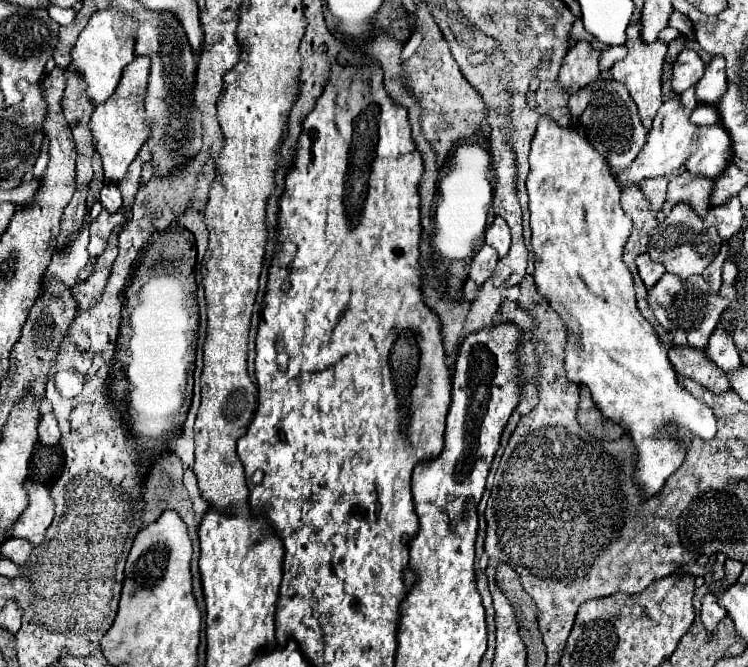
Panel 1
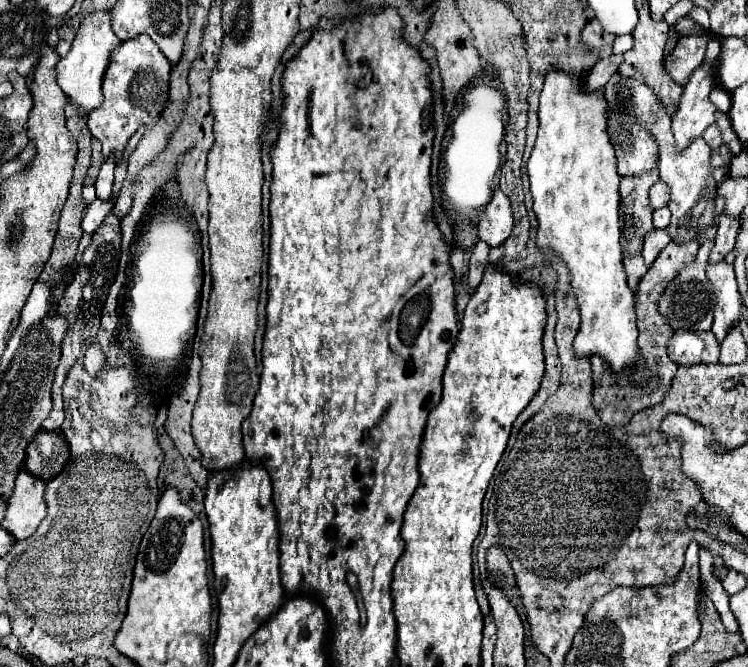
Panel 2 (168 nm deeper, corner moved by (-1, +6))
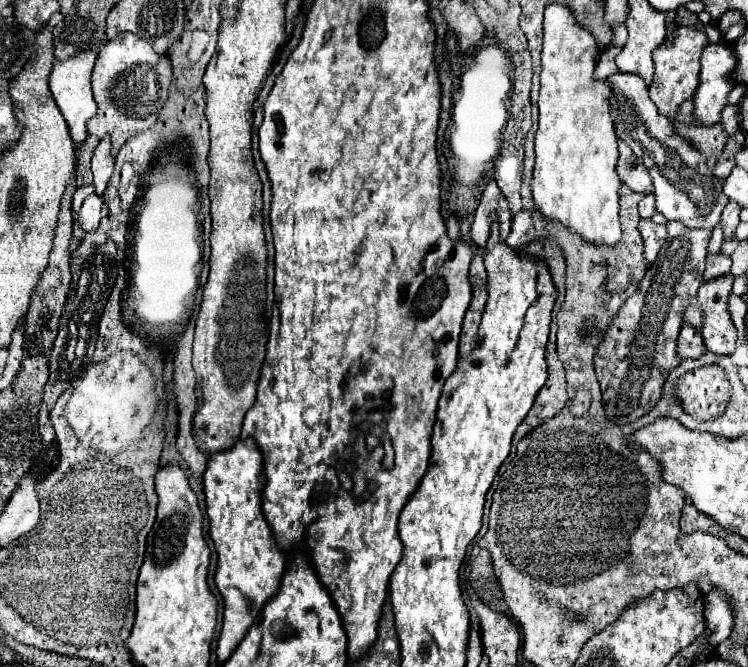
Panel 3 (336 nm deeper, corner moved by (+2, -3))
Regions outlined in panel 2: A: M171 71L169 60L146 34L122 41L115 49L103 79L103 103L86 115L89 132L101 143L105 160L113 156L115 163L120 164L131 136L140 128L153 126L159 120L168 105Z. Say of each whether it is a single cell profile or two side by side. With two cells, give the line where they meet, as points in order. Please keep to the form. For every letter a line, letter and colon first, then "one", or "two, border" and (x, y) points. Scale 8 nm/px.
A: one

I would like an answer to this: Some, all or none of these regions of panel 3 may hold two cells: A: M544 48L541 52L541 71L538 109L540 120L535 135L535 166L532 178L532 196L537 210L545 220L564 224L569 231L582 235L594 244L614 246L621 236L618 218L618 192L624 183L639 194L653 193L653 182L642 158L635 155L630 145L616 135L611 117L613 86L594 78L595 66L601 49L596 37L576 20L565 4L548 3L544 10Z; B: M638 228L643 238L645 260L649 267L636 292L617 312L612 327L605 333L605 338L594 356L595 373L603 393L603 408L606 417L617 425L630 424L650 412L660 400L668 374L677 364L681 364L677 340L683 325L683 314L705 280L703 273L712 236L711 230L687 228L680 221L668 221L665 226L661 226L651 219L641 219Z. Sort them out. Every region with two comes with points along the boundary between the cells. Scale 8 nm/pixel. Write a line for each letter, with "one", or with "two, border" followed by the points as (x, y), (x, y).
A: two, border (619, 139), (617, 141), (618, 155), (615, 169), (618, 177), (623, 182)
B: two, border (665, 226), (666, 240), (657, 255), (648, 264)

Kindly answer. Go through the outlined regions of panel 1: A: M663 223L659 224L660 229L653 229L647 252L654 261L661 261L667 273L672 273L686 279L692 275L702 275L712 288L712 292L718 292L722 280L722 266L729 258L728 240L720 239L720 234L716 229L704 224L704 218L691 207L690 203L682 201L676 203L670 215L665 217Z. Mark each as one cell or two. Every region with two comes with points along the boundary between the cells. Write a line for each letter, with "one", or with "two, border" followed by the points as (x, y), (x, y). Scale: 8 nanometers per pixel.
A: two, border (723, 240), (718, 251), (701, 274)

